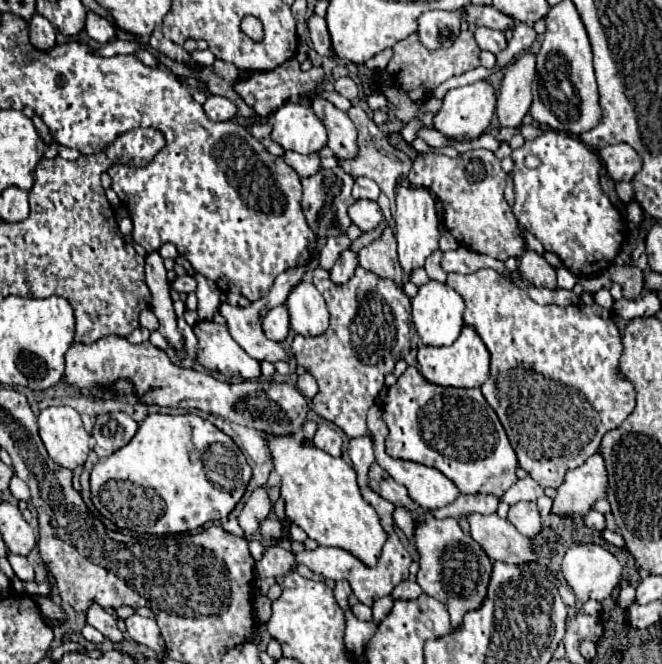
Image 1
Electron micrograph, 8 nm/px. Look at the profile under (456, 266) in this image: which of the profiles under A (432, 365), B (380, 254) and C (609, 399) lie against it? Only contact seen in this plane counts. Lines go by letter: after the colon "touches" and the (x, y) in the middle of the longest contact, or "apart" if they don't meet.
A: apart
B: apart
C: touches (477, 270)

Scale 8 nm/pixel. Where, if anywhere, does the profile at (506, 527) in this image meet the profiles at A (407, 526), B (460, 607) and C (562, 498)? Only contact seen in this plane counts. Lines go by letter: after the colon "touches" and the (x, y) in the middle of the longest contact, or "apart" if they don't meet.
A: apart
B: touches (478, 543)
C: apart

